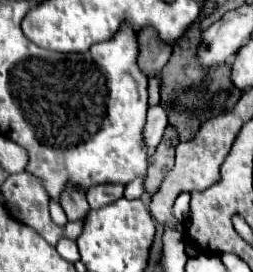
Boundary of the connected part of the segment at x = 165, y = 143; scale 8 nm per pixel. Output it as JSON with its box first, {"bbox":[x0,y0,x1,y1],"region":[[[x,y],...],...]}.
{"bbox":[145,126,179,194],"region":[[[167,126],[165,128],[165,136],[159,142],[155,154],[149,156],[149,168],[147,168],[147,180],[145,180],[145,188],[147,192],[155,194],[155,190],[159,188],[163,176],[173,168],[173,160],[175,160],[175,146],[179,144],[179,136],[175,136],[175,128]]]}

